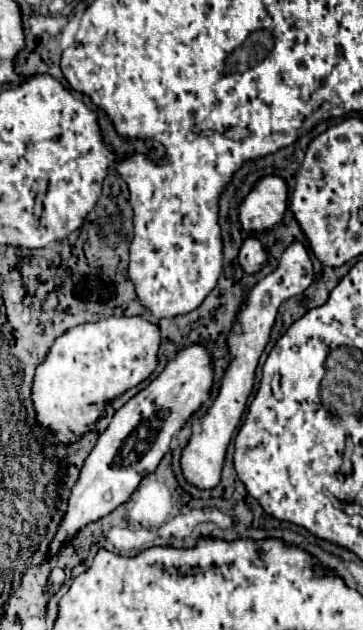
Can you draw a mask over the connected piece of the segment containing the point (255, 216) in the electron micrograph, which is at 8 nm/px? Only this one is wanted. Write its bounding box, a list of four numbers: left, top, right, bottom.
[239,177,287,233]

